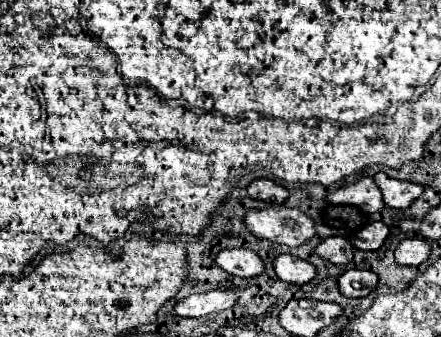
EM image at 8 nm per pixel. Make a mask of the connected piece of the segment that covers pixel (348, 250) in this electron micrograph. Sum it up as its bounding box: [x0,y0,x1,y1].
[315,236,353,264]

